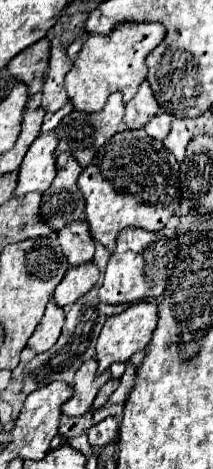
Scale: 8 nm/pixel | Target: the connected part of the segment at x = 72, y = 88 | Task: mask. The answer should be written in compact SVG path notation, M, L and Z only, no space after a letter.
M125 23L119 25L111 35L89 35L71 71L65 75L65 89L73 107L83 113L99 113L107 97L115 91L123 93L125 103L133 99L137 87L147 77L145 57L163 41L163 37L165 27L161 23Z

